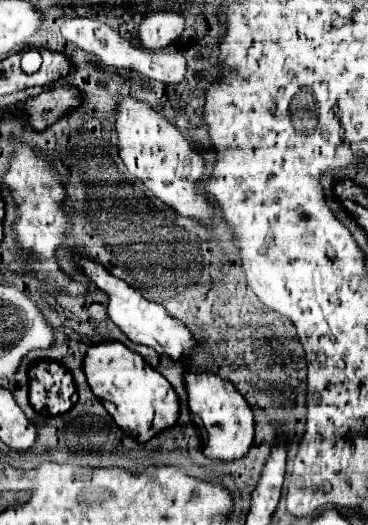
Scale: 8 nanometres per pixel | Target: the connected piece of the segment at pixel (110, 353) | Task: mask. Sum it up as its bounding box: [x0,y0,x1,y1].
[84,342,180,444]

